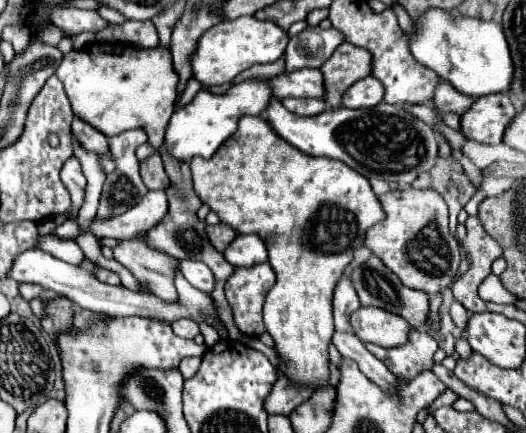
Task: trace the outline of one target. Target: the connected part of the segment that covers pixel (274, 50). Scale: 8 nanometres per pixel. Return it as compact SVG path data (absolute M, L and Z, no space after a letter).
M240 16L236 20L224 20L212 30L208 30L192 56L192 70L194 78L200 80L204 86L218 86L230 82L242 70L254 64L270 64L276 62L288 44L288 32L282 30L276 22L270 20L256 20L254 16Z

